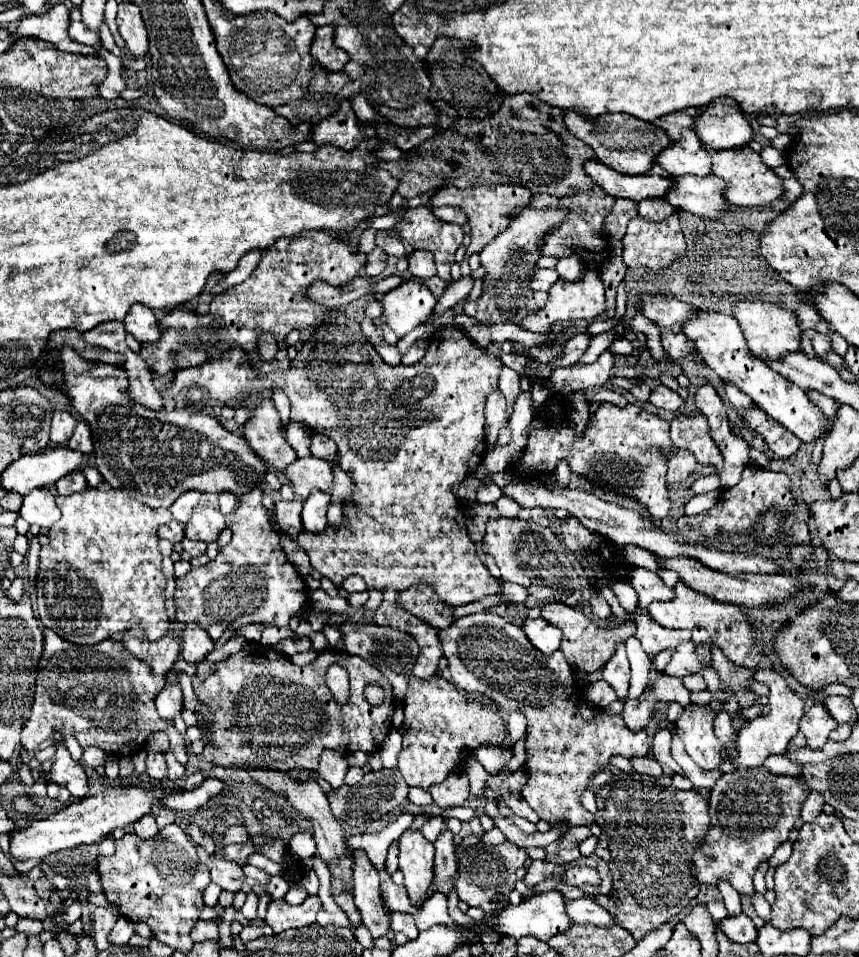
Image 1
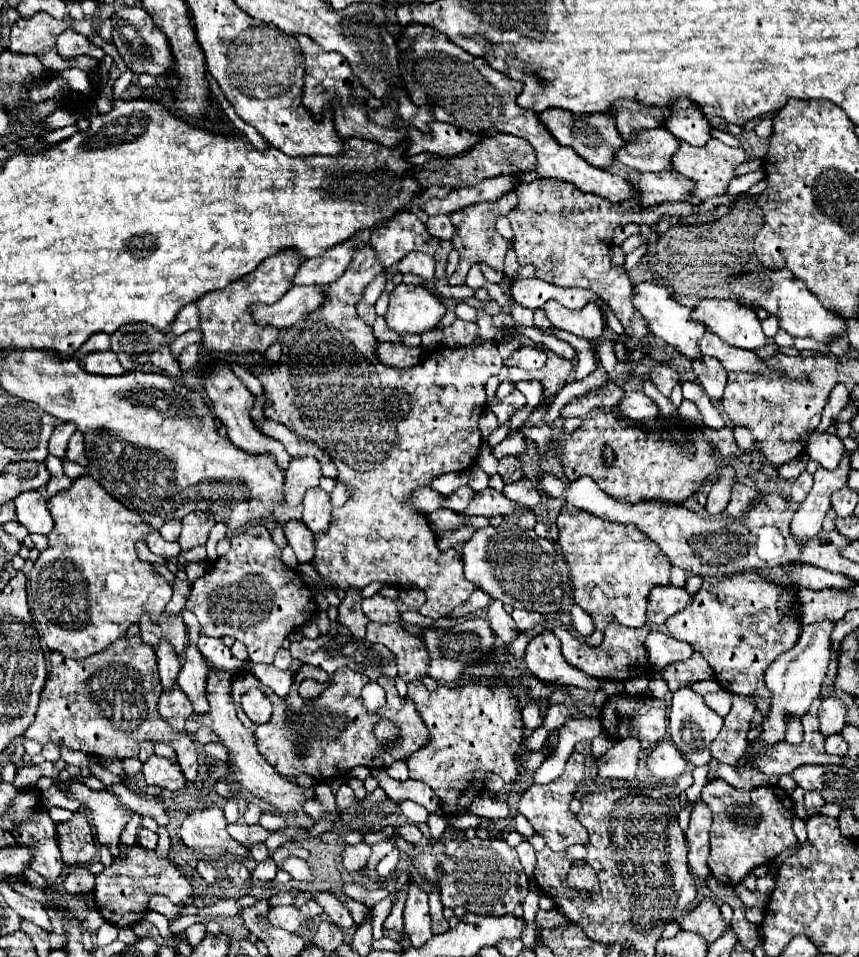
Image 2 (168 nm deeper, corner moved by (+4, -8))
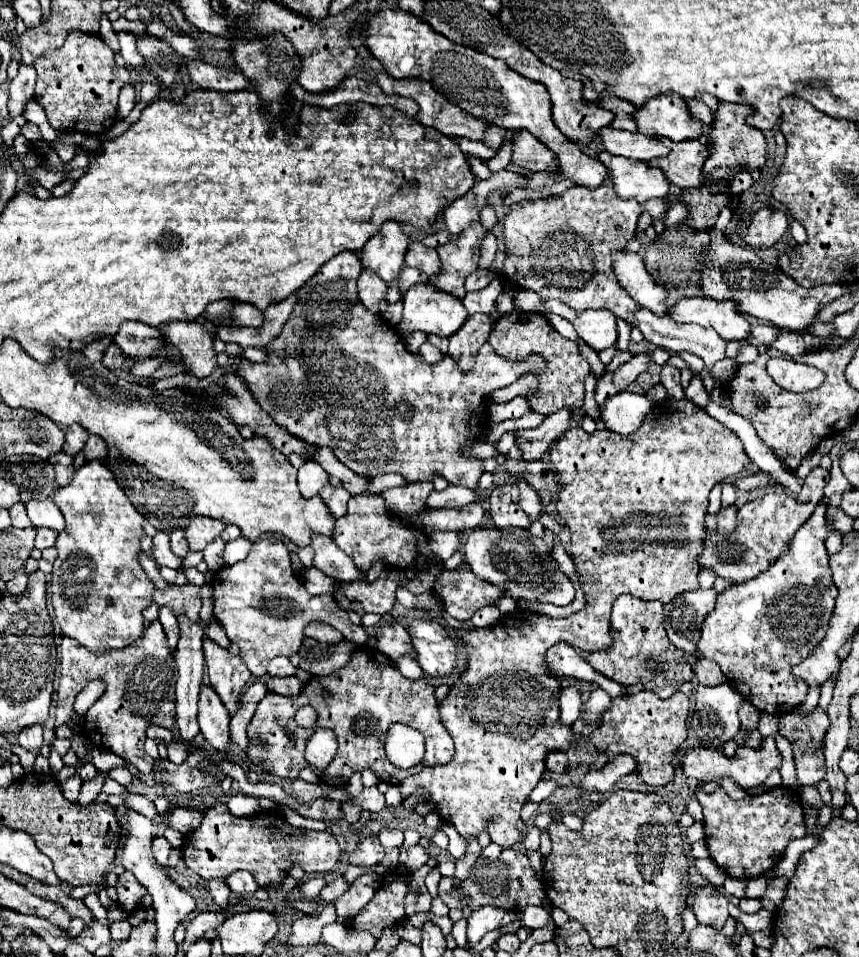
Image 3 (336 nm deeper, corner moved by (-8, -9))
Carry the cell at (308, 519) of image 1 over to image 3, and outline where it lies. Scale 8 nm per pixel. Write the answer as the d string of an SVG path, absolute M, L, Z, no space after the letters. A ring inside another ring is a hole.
M327 485L323 491L321 491L321 499L323 503L329 507L331 515L335 515L335 519L343 517L345 511L347 511L347 501L349 501L349 491L345 491L343 487L333 487L333 485Z

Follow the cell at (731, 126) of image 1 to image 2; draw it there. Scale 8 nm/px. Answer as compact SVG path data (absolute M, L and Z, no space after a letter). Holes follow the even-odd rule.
M679 98L679 102L675 102L675 106L667 106L671 110L671 118L667 118L667 128L671 134L675 134L675 138L689 142L691 146L705 146L705 142L709 140L709 122L703 118L703 114L699 112L699 108L687 100L687 98Z

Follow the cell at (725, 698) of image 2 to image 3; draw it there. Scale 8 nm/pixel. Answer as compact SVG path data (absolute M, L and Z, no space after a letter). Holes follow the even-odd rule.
M743 701L739 707L739 719L741 719L743 729L755 729L757 721L759 721L759 709L751 707L751 703Z

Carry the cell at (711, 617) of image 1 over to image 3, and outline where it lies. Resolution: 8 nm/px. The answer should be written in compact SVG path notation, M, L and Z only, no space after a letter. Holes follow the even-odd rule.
M821 501L795 533L789 549L767 571L719 593L715 609L701 625L697 651L715 661L729 679L727 683L765 713L783 715L805 701L809 687L791 679L791 667L823 639L831 607L835 607L835 583L825 551L825 513L827 505Z

